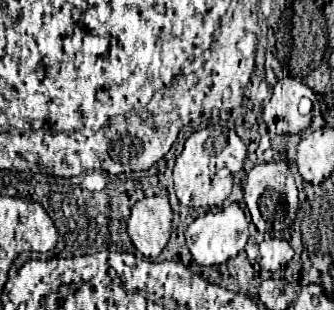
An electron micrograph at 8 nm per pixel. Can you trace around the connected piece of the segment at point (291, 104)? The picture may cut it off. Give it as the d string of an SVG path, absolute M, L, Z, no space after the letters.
M280 79L276 85L274 85L274 93L272 93L272 97L270 97L270 101L268 103L264 103L262 118L266 121L266 125L268 125L268 129L270 131L274 131L274 133L290 133L290 135L294 135L294 133L300 133L300 131L304 131L304 129L308 129L310 127L310 119L312 119L312 115L302 115L300 111L298 111L298 103L300 103L300 99L302 97L310 98L311 100L315 100L314 91L310 89L307 85L304 85L299 79Z

